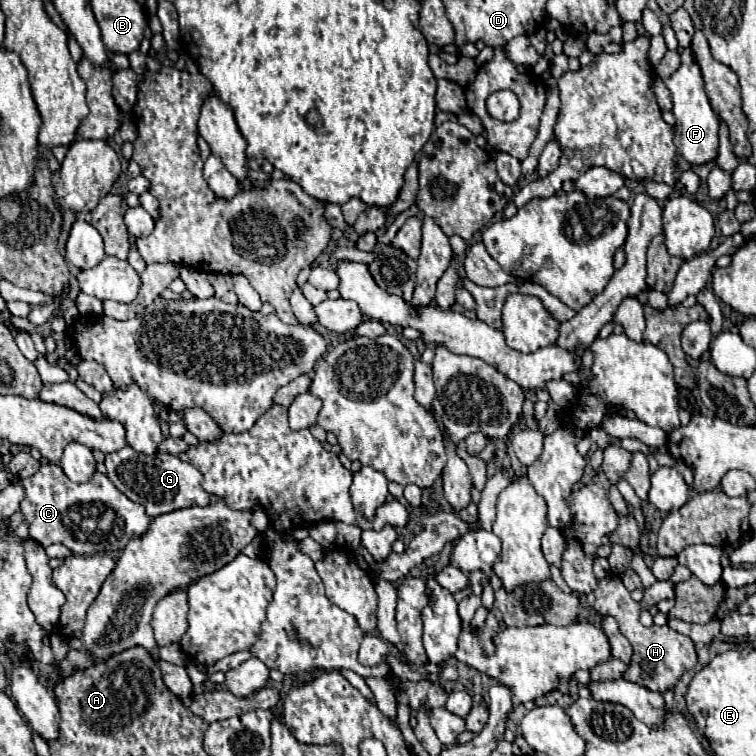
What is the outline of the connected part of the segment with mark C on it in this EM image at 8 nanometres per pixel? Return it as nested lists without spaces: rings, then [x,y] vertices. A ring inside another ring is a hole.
[[[45,465],[35,475],[17,479],[15,483],[25,489],[25,499],[19,509],[29,525],[29,539],[43,547],[63,543],[77,555],[119,551],[133,537],[143,535],[151,523],[145,509],[121,495],[103,473],[93,473],[85,483],[73,483],[59,465]]]

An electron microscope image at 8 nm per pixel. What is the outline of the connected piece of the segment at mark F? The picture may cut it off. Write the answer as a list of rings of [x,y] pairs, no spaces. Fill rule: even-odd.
[[[685,49],[681,53],[681,67],[665,81],[667,89],[671,91],[673,99],[673,115],[677,119],[675,123],[675,147],[677,153],[689,161],[691,165],[705,165],[717,159],[719,149],[719,119],[713,113],[709,99],[705,95],[705,83],[701,77],[701,69],[697,67],[697,61],[693,59],[691,49]]]

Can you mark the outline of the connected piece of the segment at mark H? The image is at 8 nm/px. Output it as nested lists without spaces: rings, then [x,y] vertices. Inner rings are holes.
[[[609,575],[605,579],[599,579],[599,587],[587,595],[587,603],[593,609],[603,609],[605,615],[613,615],[619,623],[621,633],[629,639],[631,647],[633,647],[633,657],[631,663],[625,671],[625,679],[631,683],[637,683],[649,691],[657,691],[657,693],[665,693],[669,689],[673,689],[677,685],[677,681],[681,679],[681,675],[687,669],[693,669],[697,665],[697,653],[693,647],[693,641],[677,631],[673,631],[669,625],[657,627],[643,627],[639,623],[639,615],[641,615],[641,603],[633,601],[629,591],[625,589],[621,577]]]

